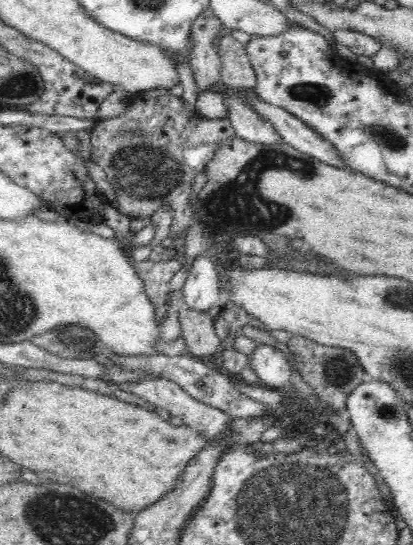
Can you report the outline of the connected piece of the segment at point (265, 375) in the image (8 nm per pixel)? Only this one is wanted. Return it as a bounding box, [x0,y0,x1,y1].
[249,344,293,388]

